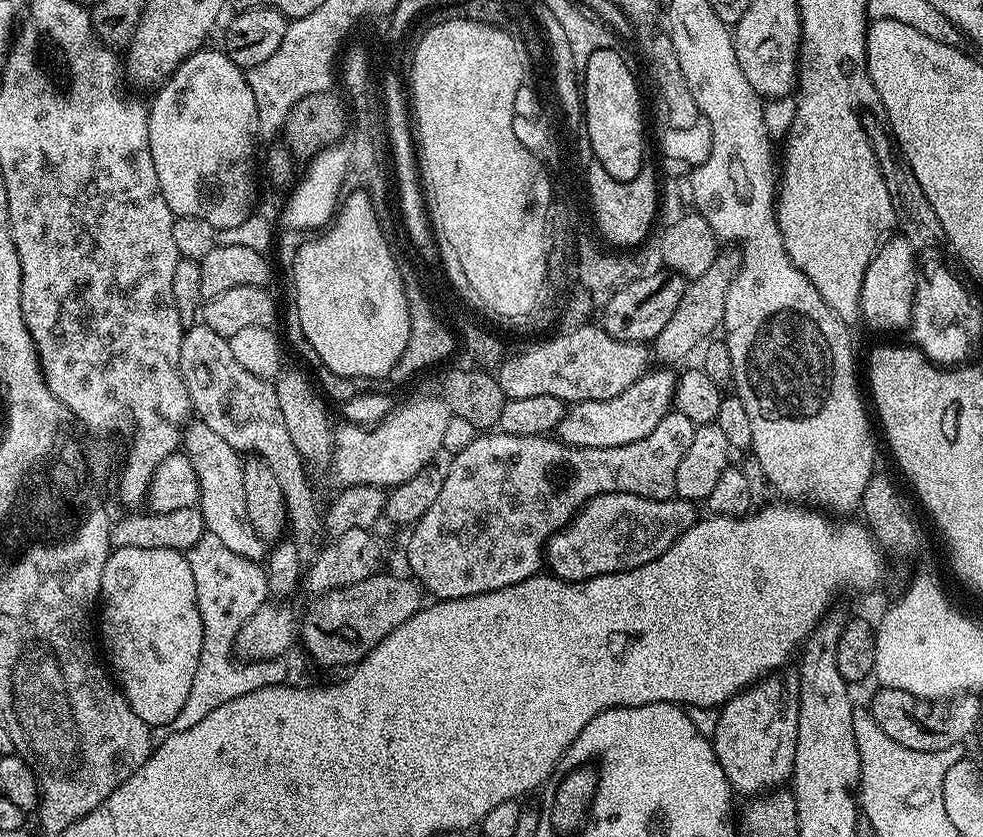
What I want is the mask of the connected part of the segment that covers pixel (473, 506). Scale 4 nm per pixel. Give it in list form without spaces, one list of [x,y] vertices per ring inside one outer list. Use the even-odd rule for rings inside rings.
[[[673,410],[666,414],[666,418],[662,418],[662,422],[658,422],[658,426],[654,426],[654,430],[650,430],[650,434],[646,434],[646,438],[638,438],[638,442],[630,442],[626,446],[570,448],[568,445],[560,443],[559,439],[548,436],[519,436],[518,434],[506,434],[499,430],[492,430],[487,434],[477,434],[474,442],[470,442],[470,446],[466,446],[466,450],[455,453],[451,457],[452,465],[444,472],[442,491],[438,494],[434,506],[430,506],[430,510],[426,510],[426,514],[422,514],[420,521],[411,529],[412,537],[408,540],[409,570],[407,569],[411,579],[415,580],[427,595],[429,592],[436,600],[457,600],[467,596],[486,594],[530,579],[541,571],[542,565],[545,563],[544,550],[548,539],[559,528],[565,528],[590,498],[601,496],[603,492],[629,492],[639,496],[649,496],[655,500],[673,499],[676,496],[678,465],[682,463],[682,458],[686,455],[686,449],[689,448],[690,441],[694,438],[695,429],[696,425],[690,422],[690,418],[686,418],[686,414]],[[564,467],[568,467],[568,477],[565,478],[564,484],[556,485],[556,468]]]

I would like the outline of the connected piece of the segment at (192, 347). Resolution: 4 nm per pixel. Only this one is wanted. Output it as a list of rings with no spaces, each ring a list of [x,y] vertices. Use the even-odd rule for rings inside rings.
[[[194,324],[185,329],[182,347],[179,351],[179,372],[193,411],[195,415],[198,414],[197,419],[202,424],[209,426],[214,434],[221,435],[236,451],[242,454],[255,454],[270,466],[278,481],[278,486],[281,487],[288,518],[287,529],[290,539],[295,542],[297,547],[298,558],[302,564],[311,563],[314,555],[311,540],[315,538],[316,531],[318,533],[321,531],[322,514],[318,508],[316,510],[316,500],[312,497],[306,476],[307,467],[298,452],[294,450],[294,444],[290,442],[289,430],[283,419],[282,410],[278,406],[275,385],[243,369],[234,357],[227,337],[215,334],[214,330],[210,330],[203,324]]]

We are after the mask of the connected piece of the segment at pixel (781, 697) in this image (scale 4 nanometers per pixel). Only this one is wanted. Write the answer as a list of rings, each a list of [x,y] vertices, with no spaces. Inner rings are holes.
[[[781,670],[769,672],[762,680],[757,680],[748,688],[743,688],[719,709],[718,726],[710,738],[712,749],[726,774],[728,785],[733,793],[744,795],[744,798],[755,798],[767,794],[792,779],[794,754],[798,742],[798,702],[800,701],[800,677],[795,671]]]

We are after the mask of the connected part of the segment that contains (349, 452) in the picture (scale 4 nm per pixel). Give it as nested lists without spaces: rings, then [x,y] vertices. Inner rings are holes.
[[[428,396],[425,400],[412,400],[409,404],[404,404],[391,411],[384,420],[375,426],[364,427],[360,424],[341,423],[341,428],[337,427],[332,434],[332,458],[330,461],[330,469],[332,468],[332,476],[337,480],[337,485],[349,488],[350,486],[374,486],[375,488],[382,488],[391,490],[397,488],[402,482],[406,482],[406,478],[414,478],[414,474],[418,474],[418,470],[429,467],[433,463],[432,460],[436,455],[441,455],[442,452],[442,437],[446,434],[446,422],[449,418],[449,411],[445,406],[443,399]]]

